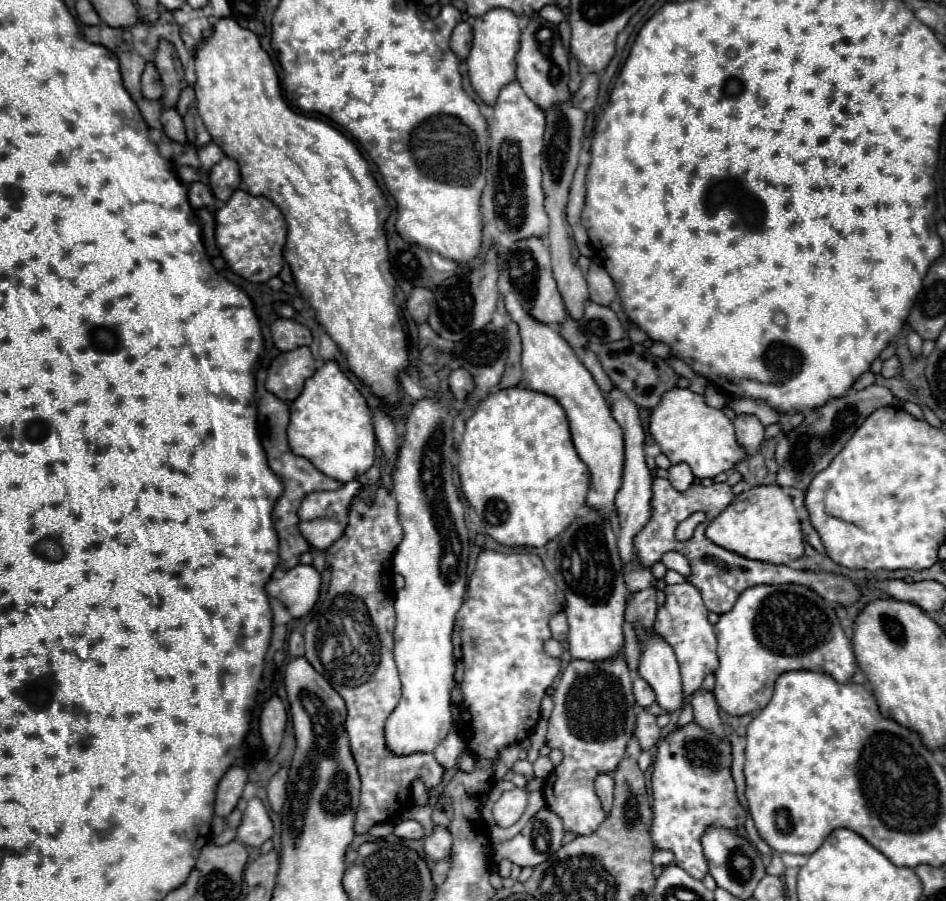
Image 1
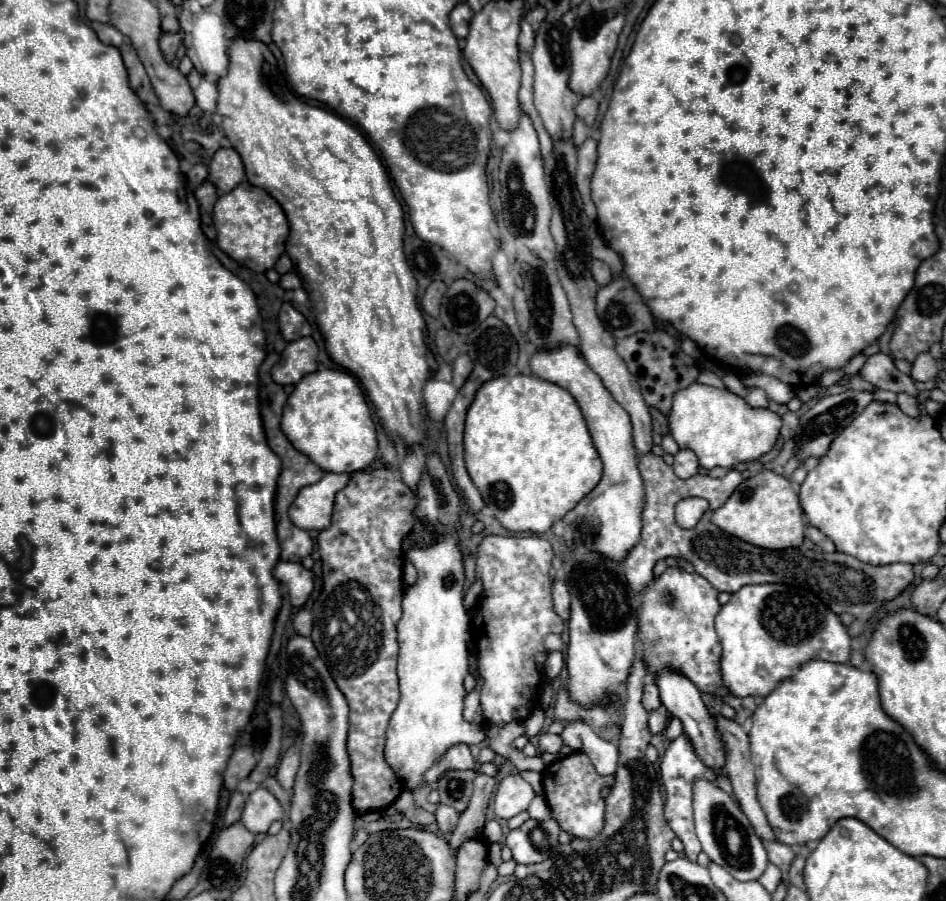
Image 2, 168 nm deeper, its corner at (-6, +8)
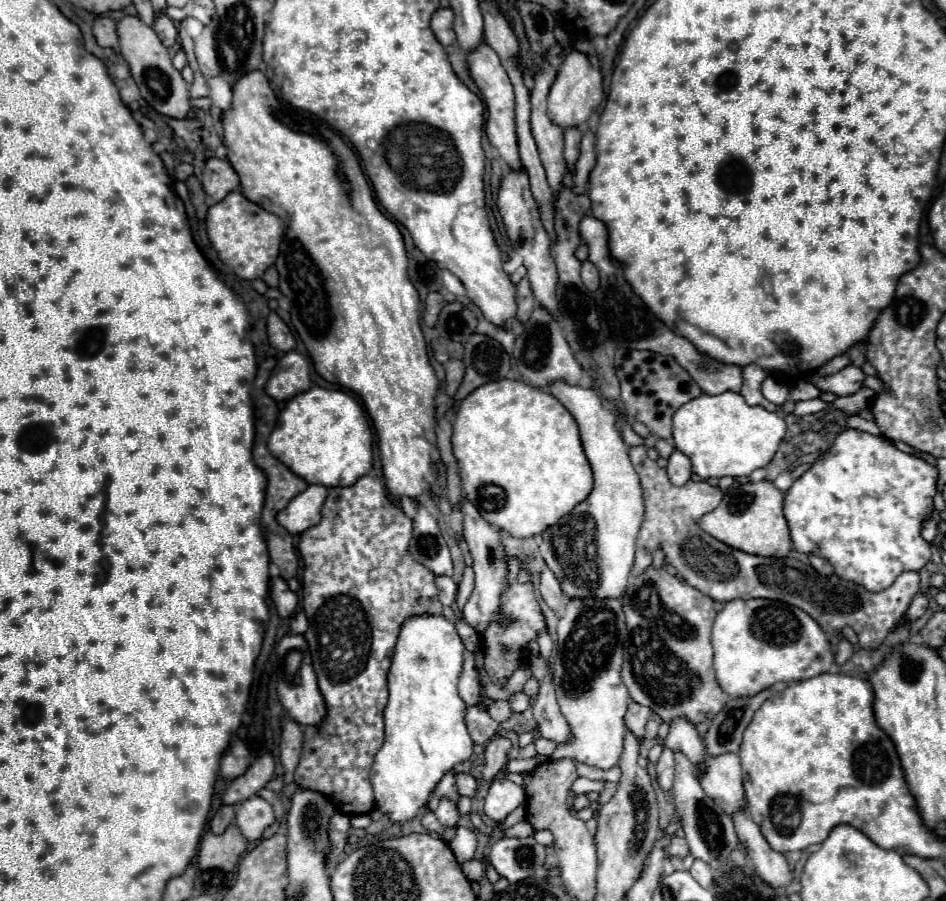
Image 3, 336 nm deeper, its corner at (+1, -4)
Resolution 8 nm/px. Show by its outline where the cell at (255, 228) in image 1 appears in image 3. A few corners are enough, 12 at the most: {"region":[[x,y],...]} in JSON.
{"region":[[229,192],[207,212],[219,260],[243,280],[275,264],[285,222]]}

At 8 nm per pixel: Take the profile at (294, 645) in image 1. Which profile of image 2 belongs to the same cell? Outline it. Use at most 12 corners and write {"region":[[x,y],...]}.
{"region":[[298,610],[294,630],[300,636],[310,636],[312,614]]}

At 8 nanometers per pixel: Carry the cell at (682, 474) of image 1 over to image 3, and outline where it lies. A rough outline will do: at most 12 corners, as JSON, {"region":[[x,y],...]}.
{"region":[[673,450],[667,464],[669,480],[683,486],[691,480],[691,460]]}

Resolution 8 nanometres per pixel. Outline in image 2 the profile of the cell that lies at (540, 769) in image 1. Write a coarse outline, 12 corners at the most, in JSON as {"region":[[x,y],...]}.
{"region":[[540,734],[538,748],[556,754],[562,748],[558,734]]}

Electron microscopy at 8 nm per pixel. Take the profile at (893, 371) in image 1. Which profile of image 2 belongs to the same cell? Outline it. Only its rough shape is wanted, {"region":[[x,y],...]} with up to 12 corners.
{"region":[[888,354],[870,356],[860,374],[882,390],[918,392]]}

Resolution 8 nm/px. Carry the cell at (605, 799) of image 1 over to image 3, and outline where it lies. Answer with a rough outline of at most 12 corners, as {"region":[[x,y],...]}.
{"region":[[531,660],[541,686],[533,716],[543,738],[561,744],[569,738],[557,706],[549,664]]}

